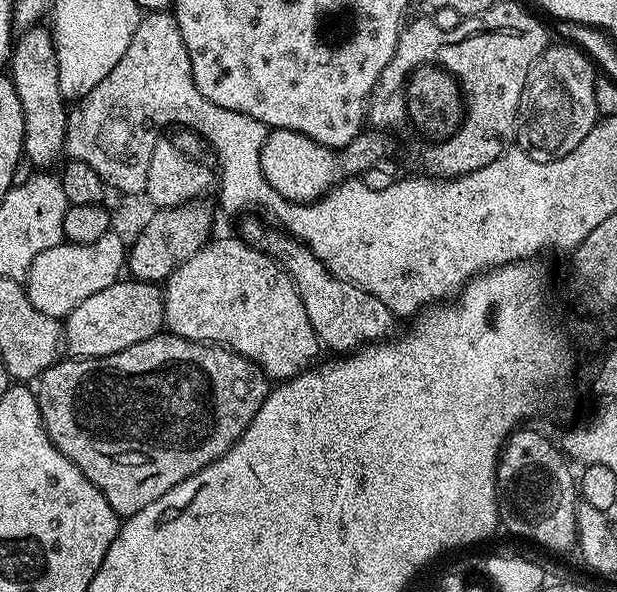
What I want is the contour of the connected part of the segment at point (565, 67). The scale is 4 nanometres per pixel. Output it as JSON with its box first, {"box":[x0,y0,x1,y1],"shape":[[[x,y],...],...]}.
{"box":[515,43,601,159],"shape":[[[570,43],[548,44],[547,50],[533,63],[525,79],[515,120],[515,141],[529,159],[561,159],[589,135],[601,114],[597,107],[595,83],[597,69],[590,57]]]}

